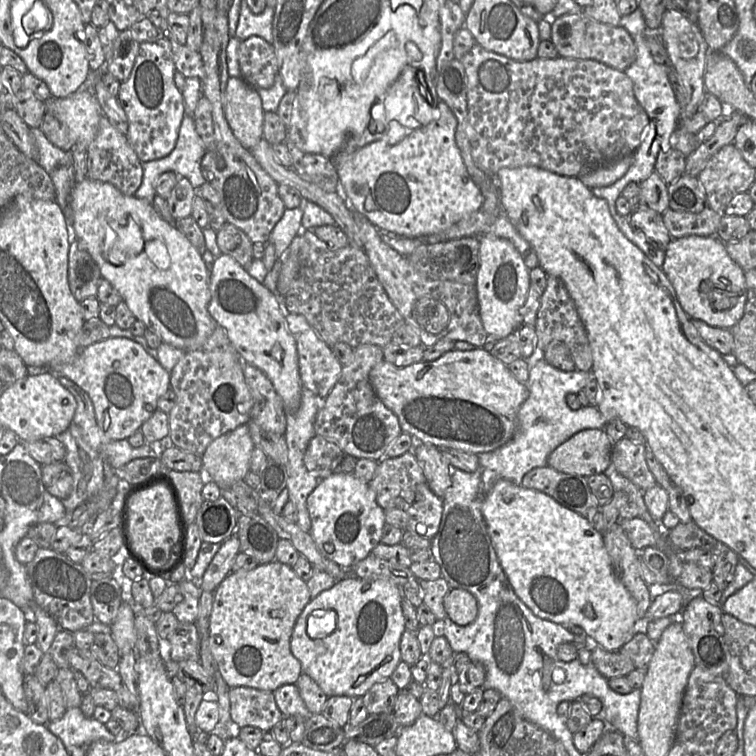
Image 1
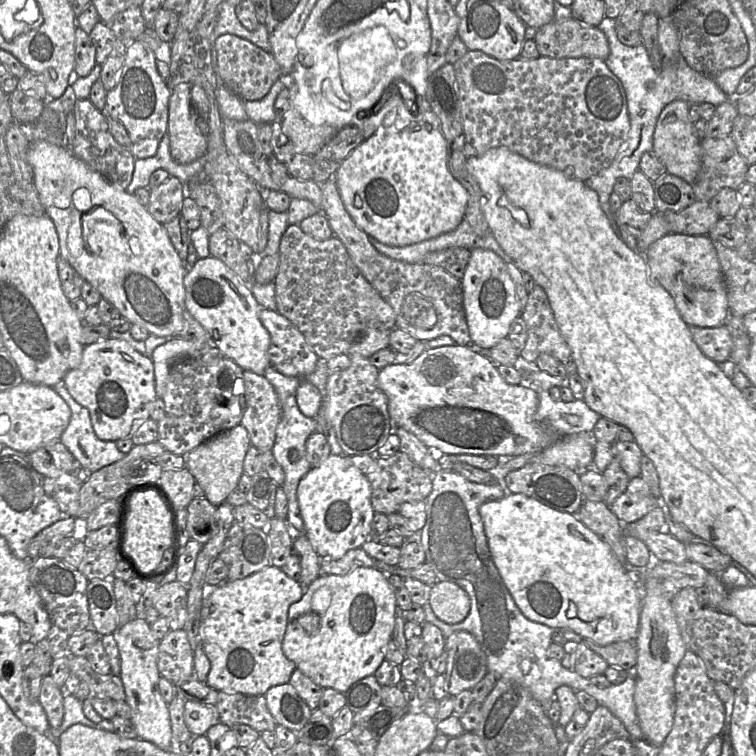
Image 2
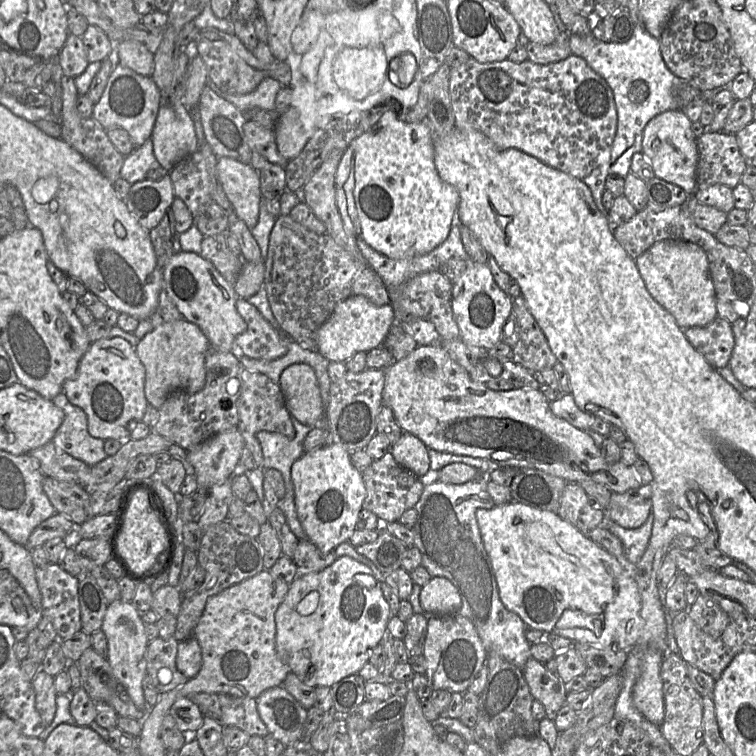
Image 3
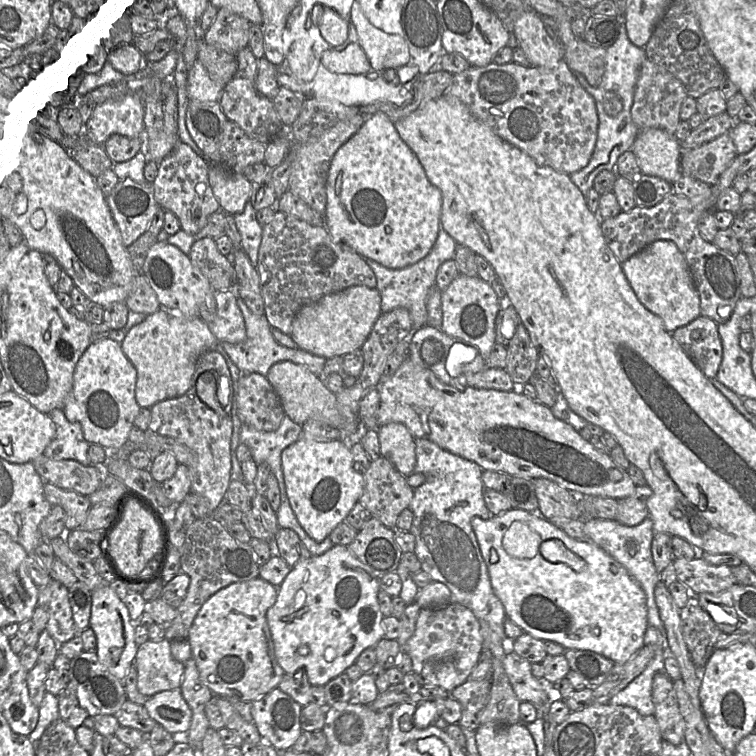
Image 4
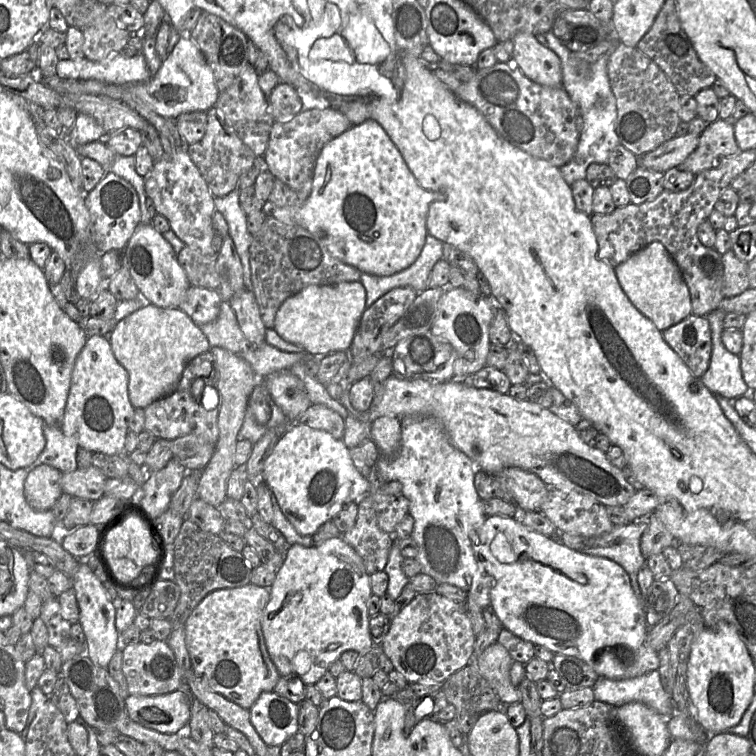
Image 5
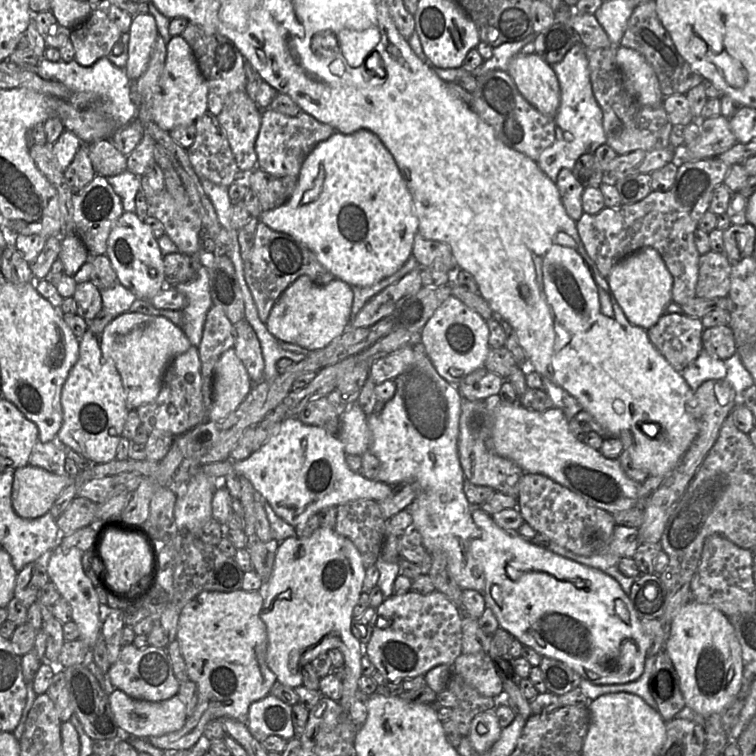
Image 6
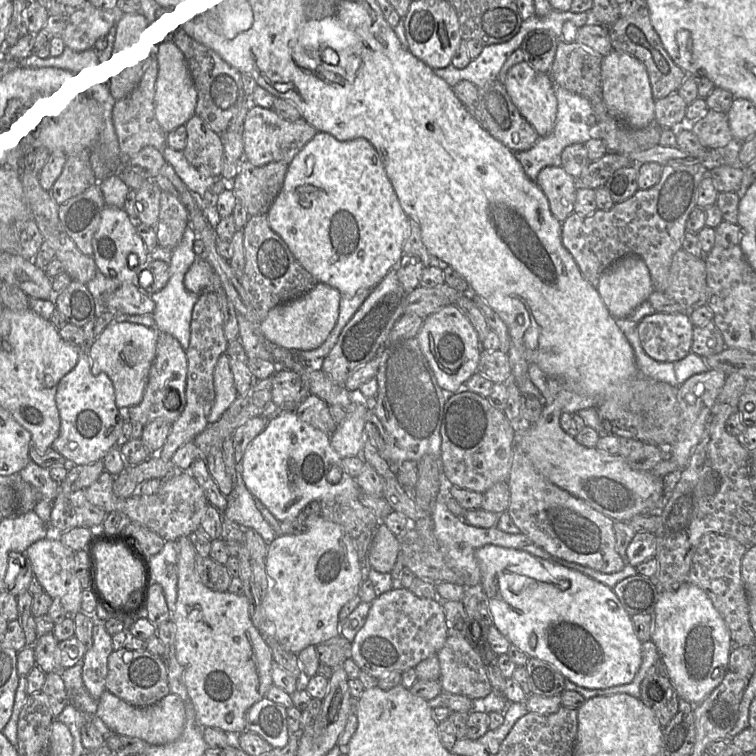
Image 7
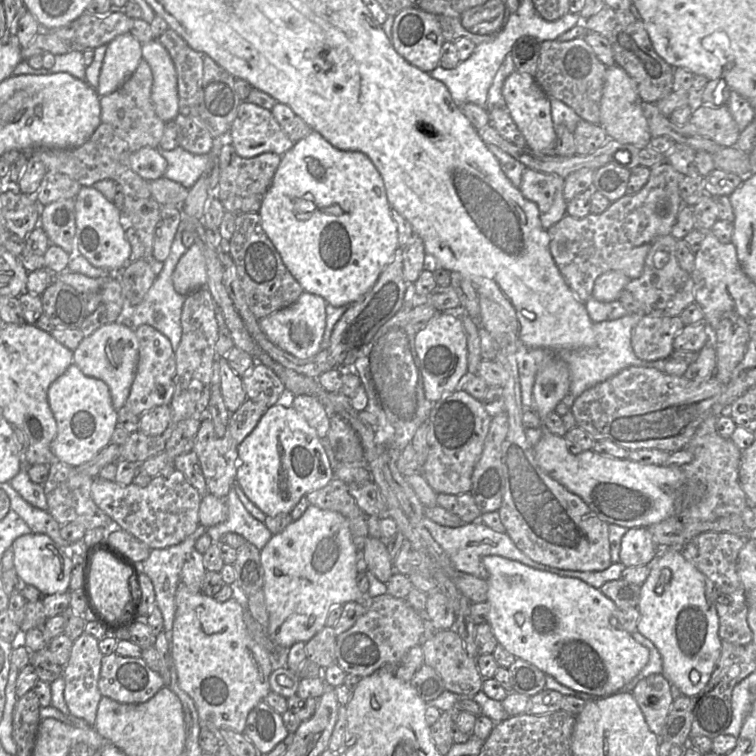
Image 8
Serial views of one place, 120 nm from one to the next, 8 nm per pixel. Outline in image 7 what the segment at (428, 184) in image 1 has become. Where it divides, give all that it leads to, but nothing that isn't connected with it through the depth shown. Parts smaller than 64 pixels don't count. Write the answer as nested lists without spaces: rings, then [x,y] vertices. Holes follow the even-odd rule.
[[[318,131],[288,165],[283,187],[266,216],[271,229],[286,242],[300,264],[319,283],[336,288],[342,296],[353,296],[358,291],[372,289],[376,286],[400,262],[405,254],[403,245],[409,234],[409,217],[400,204],[377,149],[365,138],[339,141],[329,133],[321,131]]]

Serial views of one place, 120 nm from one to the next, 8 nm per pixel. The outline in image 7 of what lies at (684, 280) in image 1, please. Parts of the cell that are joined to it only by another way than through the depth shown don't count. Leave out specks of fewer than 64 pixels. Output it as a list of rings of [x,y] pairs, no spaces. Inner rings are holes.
[[[634,254],[610,265],[596,289],[611,315],[619,319],[629,317],[655,291],[646,263]]]

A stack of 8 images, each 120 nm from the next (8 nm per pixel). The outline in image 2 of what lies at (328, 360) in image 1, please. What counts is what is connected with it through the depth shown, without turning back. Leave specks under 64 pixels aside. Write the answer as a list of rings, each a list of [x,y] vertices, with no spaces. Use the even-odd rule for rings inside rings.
[[[262,308],[259,318],[270,334],[268,354],[271,366],[286,376],[306,379],[314,371],[319,357],[307,344],[303,334],[289,319],[276,310]]]

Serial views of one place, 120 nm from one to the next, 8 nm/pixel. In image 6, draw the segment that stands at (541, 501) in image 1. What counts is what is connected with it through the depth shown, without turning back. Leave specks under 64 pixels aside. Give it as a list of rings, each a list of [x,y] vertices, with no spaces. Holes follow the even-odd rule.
[[[479,507],[472,509],[472,518],[482,534],[470,541],[470,553],[483,567],[486,606],[493,610],[500,628],[541,656],[565,663],[592,684],[625,684],[641,676],[648,656],[648,638],[628,595],[613,577],[533,544],[516,531],[500,528]]]

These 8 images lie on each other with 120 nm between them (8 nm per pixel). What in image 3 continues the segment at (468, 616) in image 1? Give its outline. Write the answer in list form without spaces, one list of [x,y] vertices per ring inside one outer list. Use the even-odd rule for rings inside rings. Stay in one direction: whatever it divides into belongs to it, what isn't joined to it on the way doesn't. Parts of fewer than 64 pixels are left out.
[[[432,577],[419,594],[424,614],[449,615],[459,611],[462,600],[459,590],[446,578]]]

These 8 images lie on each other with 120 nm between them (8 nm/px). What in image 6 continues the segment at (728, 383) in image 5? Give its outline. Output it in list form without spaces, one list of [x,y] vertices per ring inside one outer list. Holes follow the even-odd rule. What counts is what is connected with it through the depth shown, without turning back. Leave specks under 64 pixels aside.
[[[703,349],[696,360],[681,374],[694,391],[707,380],[726,379],[727,368],[723,360],[711,356]]]

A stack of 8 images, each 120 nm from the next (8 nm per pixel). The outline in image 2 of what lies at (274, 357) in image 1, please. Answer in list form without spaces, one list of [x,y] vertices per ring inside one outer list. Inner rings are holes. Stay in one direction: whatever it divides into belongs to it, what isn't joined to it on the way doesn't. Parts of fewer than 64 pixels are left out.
[[[212,256],[199,258],[189,266],[183,285],[186,311],[206,329],[219,350],[243,370],[264,375],[271,366],[268,354],[271,338],[259,318],[263,307],[253,296],[251,285]]]

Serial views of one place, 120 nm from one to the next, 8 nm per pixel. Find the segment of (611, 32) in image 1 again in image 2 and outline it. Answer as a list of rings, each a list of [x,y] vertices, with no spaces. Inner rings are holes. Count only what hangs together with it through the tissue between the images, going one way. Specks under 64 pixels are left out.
[[[574,18],[553,20],[536,31],[533,38],[540,56],[549,58],[599,58],[609,56],[609,42],[598,27],[587,26]]]

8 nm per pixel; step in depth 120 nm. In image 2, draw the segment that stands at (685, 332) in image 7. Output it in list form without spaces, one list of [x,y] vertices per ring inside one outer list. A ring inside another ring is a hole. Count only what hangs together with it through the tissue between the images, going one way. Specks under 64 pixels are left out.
[[[726,324],[717,327],[689,326],[689,330],[692,339],[706,357],[717,364],[730,358],[732,337]]]

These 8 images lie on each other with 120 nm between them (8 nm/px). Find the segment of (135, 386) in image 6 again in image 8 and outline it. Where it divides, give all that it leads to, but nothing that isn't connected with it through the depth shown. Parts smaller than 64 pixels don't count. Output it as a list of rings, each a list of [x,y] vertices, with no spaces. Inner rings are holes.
[[[113,322],[85,336],[73,351],[73,363],[87,376],[104,381],[110,391],[112,405],[117,411],[129,396],[139,357],[139,341],[134,328]]]

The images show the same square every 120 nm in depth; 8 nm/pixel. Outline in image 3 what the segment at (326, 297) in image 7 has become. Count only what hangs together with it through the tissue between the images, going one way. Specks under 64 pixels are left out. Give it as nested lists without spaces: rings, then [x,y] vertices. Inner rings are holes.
[[[361,295],[351,296],[336,305],[327,321],[317,331],[317,352],[330,362],[345,362],[358,352],[369,352],[382,346],[395,313],[391,304],[376,306]]]

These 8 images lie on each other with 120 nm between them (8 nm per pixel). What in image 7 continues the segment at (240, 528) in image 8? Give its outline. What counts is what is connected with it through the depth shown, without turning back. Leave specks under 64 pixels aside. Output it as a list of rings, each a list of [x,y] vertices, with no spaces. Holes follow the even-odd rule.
[[[237,471],[222,516],[223,519],[232,520],[242,527],[254,529],[262,536],[267,545],[276,538],[272,528],[255,507],[253,495],[248,491]]]

